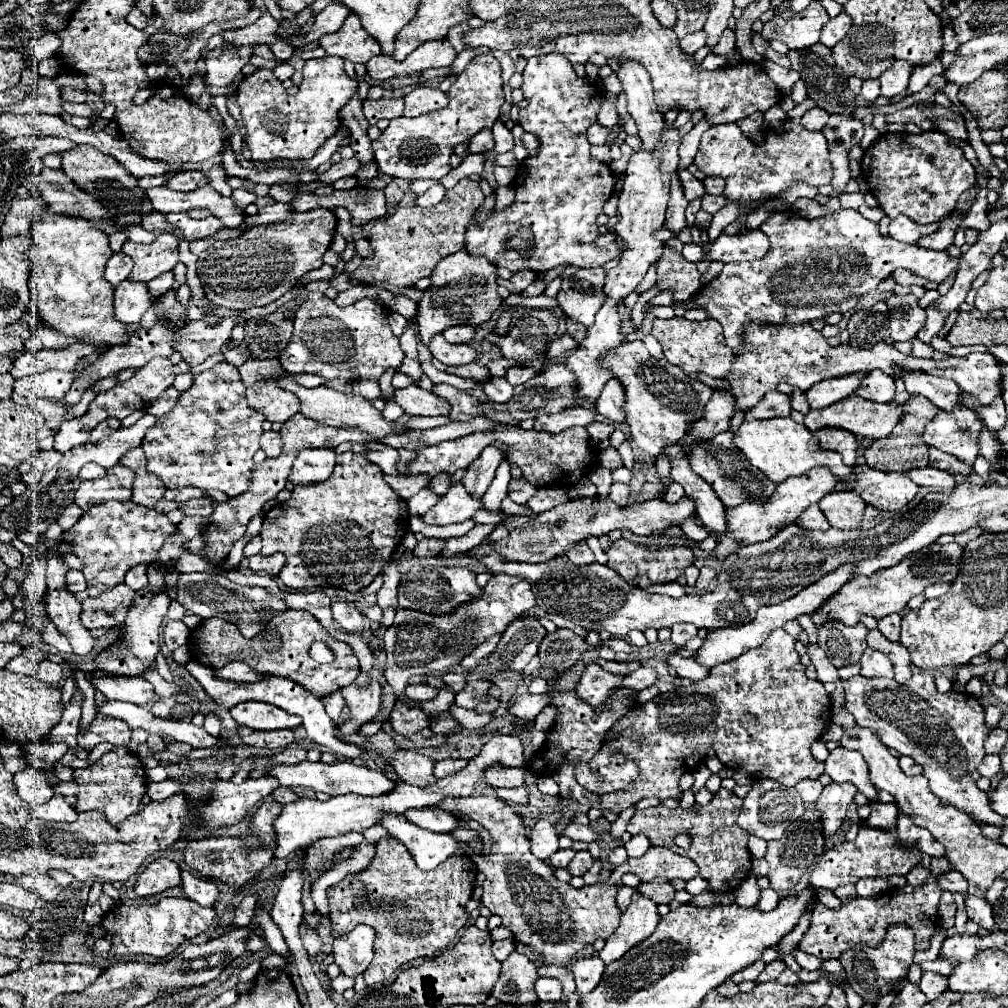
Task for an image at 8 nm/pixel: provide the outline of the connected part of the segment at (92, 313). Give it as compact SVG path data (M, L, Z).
M44 211L32 223L32 245L28 249L30 259L30 291L34 295L36 307L44 325L52 331L64 333L68 337L76 337L90 345L126 345L130 341L130 333L126 331L126 323L116 321L114 317L114 287L104 279L106 261L112 255L108 235L98 231L88 221L70 215L58 215Z

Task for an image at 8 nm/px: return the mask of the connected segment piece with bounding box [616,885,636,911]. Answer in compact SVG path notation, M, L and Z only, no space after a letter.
M622 885L620 889L618 889L618 895L616 895L616 903L620 905L620 911L622 909L626 909L626 905L630 905L630 897L634 895L634 887L628 887L628 885Z

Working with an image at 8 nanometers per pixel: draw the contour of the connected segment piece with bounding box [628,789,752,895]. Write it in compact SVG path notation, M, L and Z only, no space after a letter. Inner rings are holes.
M720 789L714 795L714 799L704 807L694 807L694 809L682 811L680 807L666 809L666 807L658 805L658 807L636 811L628 823L628 831L632 835L642 833L650 839L652 845L668 847L668 849L692 859L698 867L698 875L708 881L710 893L728 895L746 879L746 875L752 869L752 855L746 847L750 833L746 833L736 823L740 809L742 809L742 799L738 799L732 791ZM680 833L686 833L690 837L692 845L688 849L680 849L674 843L676 835L680 835Z

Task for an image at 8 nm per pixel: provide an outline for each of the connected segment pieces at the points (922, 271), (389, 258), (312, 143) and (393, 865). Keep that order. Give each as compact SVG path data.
M840 209L832 215L820 219L802 219L792 211L774 213L762 225L770 239L770 251L756 261L746 263L728 263L724 271L712 279L708 285L698 291L692 307L706 309L712 319L720 321L726 333L726 345L740 353L744 349L744 327L750 323L758 325L784 325L784 323L810 323L814 319L822 319L830 313L846 313L856 307L858 299L876 289L878 283L890 277L896 269L908 269L928 281L942 283L952 271L958 271L958 259L952 259L946 251L932 251L918 245L906 245L892 237L882 237L878 223L864 219L854 209Z
M472 179L458 181L456 187L448 189L444 199L436 207L400 207L396 213L378 219L370 229L370 247L372 255L362 261L362 265L348 275L350 281L360 281L364 285L386 283L396 287L414 285L420 277L428 277L436 263L456 253L464 247L466 225L472 219L474 209L482 205L482 191L480 185Z
M330 55L305 62L302 85L296 95L288 95L282 81L278 81L270 69L256 69L254 73L244 75L236 91L236 101L246 127L244 143L248 145L252 159L310 159L340 127L338 111L356 93L356 85L358 81L350 79L344 71L344 59Z
M384 837L376 843L376 855L364 871L350 873L340 883L328 887L326 895L330 901L330 921L332 921L334 935L342 935L348 929L354 929L354 925L358 923L366 923L376 929L374 959L370 967L364 971L366 985L374 985L390 979L396 973L396 969L408 961L414 961L418 957L432 957L440 953L458 937L458 931L468 925L468 913L464 911L464 905L472 897L476 873L478 873L476 865L460 857L450 857L450 861L444 861L434 871L420 871L416 869L414 859L398 839Z

